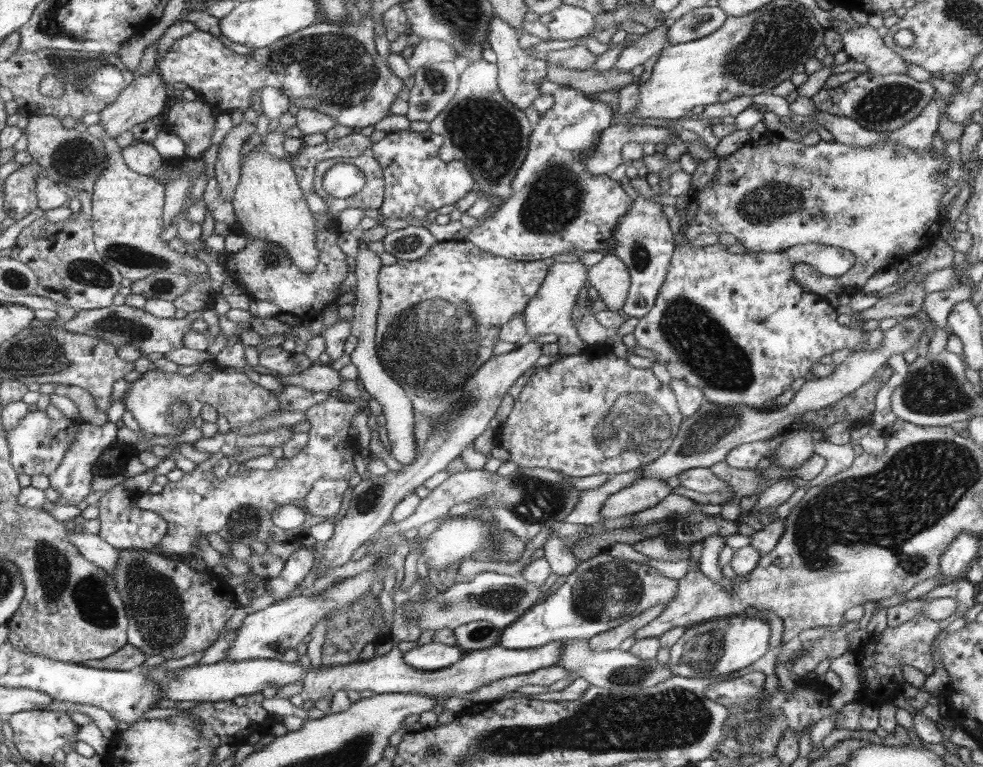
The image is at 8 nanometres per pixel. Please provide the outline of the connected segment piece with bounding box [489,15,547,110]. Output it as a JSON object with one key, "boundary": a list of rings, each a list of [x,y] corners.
{"boundary":[[[497,15],[490,23],[490,42],[489,48],[498,56],[499,90],[516,108],[520,108],[520,110],[528,108],[532,102],[536,101],[536,98],[542,95],[542,92],[540,92],[541,84],[547,80],[544,78],[544,64],[534,64],[536,62],[534,57],[526,54],[518,46],[518,32]]]}

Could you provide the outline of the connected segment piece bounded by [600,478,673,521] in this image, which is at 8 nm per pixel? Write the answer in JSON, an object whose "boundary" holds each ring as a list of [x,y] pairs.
{"boundary":[[[642,478],[631,486],[622,488],[608,499],[600,510],[600,519],[615,520],[627,515],[634,515],[656,506],[673,492],[666,481],[658,478]]]}

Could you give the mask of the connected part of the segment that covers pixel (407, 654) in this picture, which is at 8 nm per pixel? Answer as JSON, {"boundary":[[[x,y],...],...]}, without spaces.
{"boundary":[[[432,642],[430,644],[403,646],[403,659],[410,665],[422,671],[447,669],[462,659],[462,649],[448,646],[446,643]]]}

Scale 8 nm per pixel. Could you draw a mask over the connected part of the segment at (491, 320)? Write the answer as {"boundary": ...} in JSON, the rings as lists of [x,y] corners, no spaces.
{"boundary":[[[452,240],[437,242],[430,248],[428,254],[422,256],[418,260],[402,260],[398,259],[396,263],[388,266],[382,265],[378,273],[378,289],[380,292],[380,308],[378,309],[377,331],[376,331],[376,350],[377,356],[382,363],[386,372],[396,379],[402,388],[410,395],[416,395],[424,398],[434,398],[452,389],[463,386],[468,377],[472,377],[474,373],[479,372],[480,368],[490,358],[494,352],[494,346],[498,342],[498,332],[502,332],[503,326],[508,321],[515,320],[520,313],[526,312],[527,305],[530,304],[532,298],[539,293],[544,280],[547,280],[547,274],[551,270],[551,266],[542,261],[519,261],[516,259],[504,258],[500,255],[490,254],[488,251],[480,250],[475,243],[466,240]]]}

